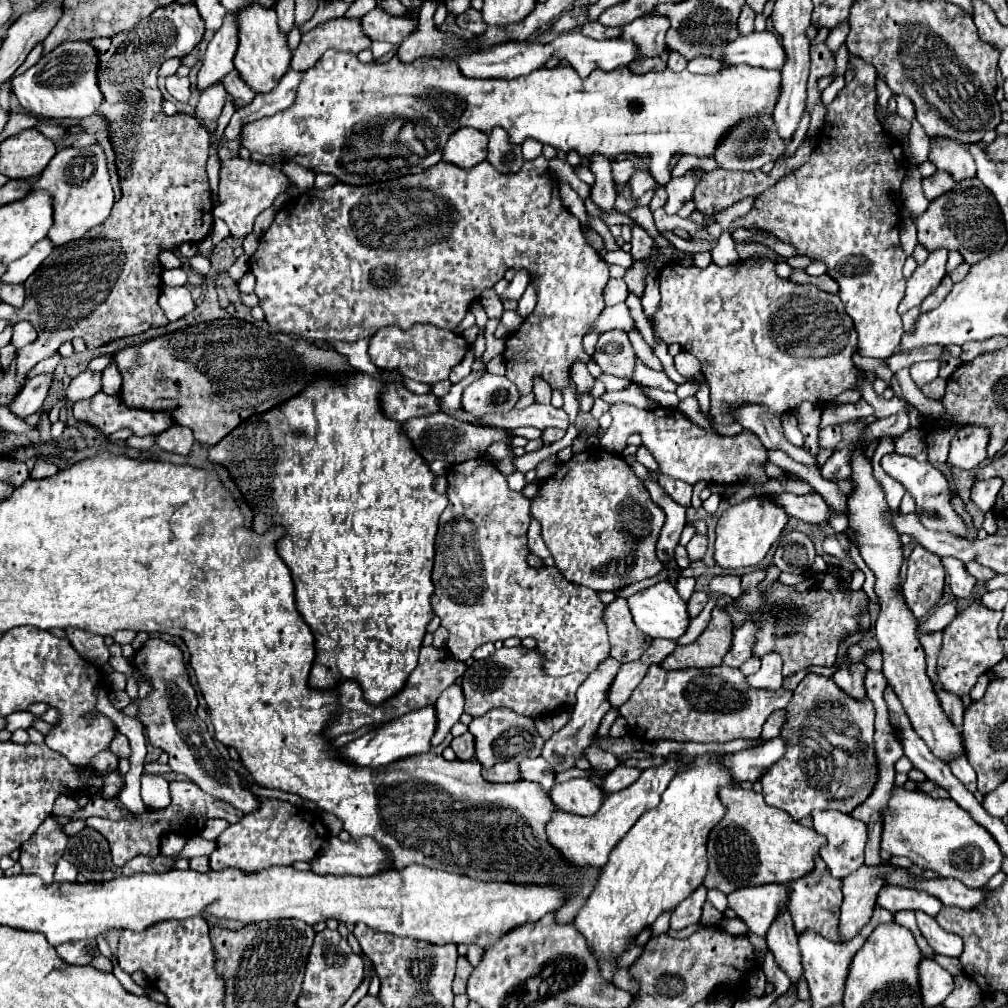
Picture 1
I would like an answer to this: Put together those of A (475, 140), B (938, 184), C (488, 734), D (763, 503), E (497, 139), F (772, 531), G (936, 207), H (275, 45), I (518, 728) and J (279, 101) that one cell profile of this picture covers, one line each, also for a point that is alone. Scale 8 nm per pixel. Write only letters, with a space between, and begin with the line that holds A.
A
B
C I
D F
E
G
H
J

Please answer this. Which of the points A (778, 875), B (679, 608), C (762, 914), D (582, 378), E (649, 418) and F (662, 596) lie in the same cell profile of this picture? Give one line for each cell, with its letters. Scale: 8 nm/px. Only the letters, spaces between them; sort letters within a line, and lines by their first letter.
A
B F
C
D
E

